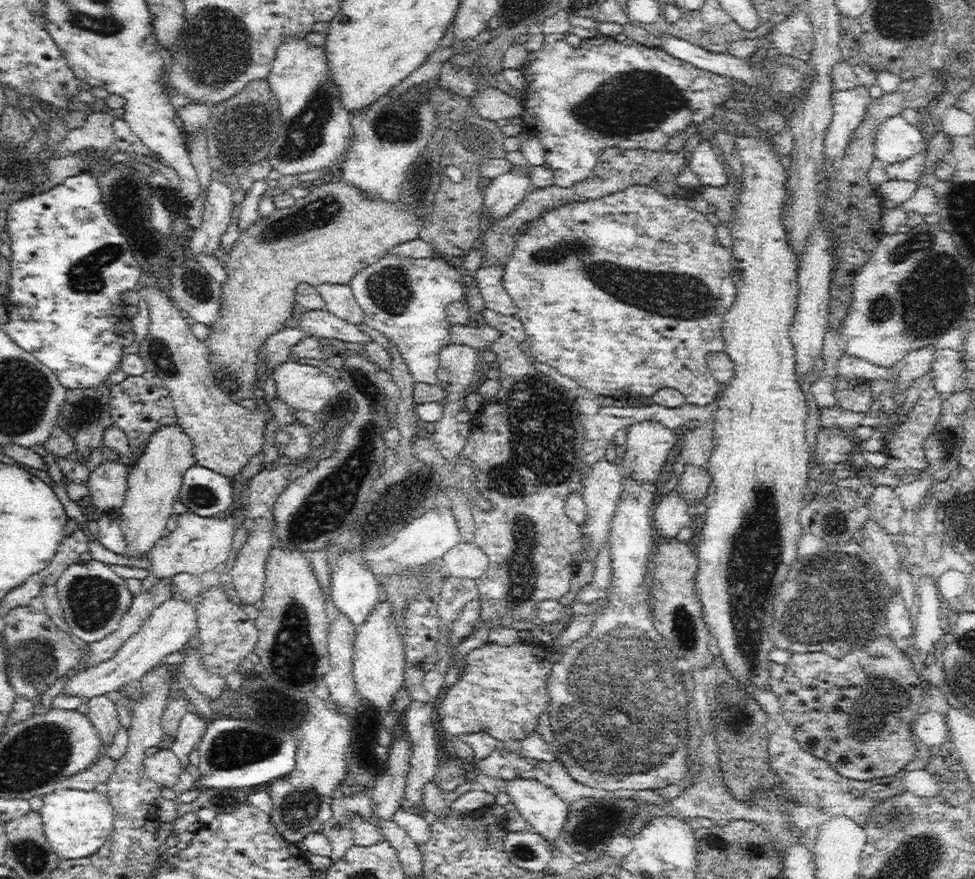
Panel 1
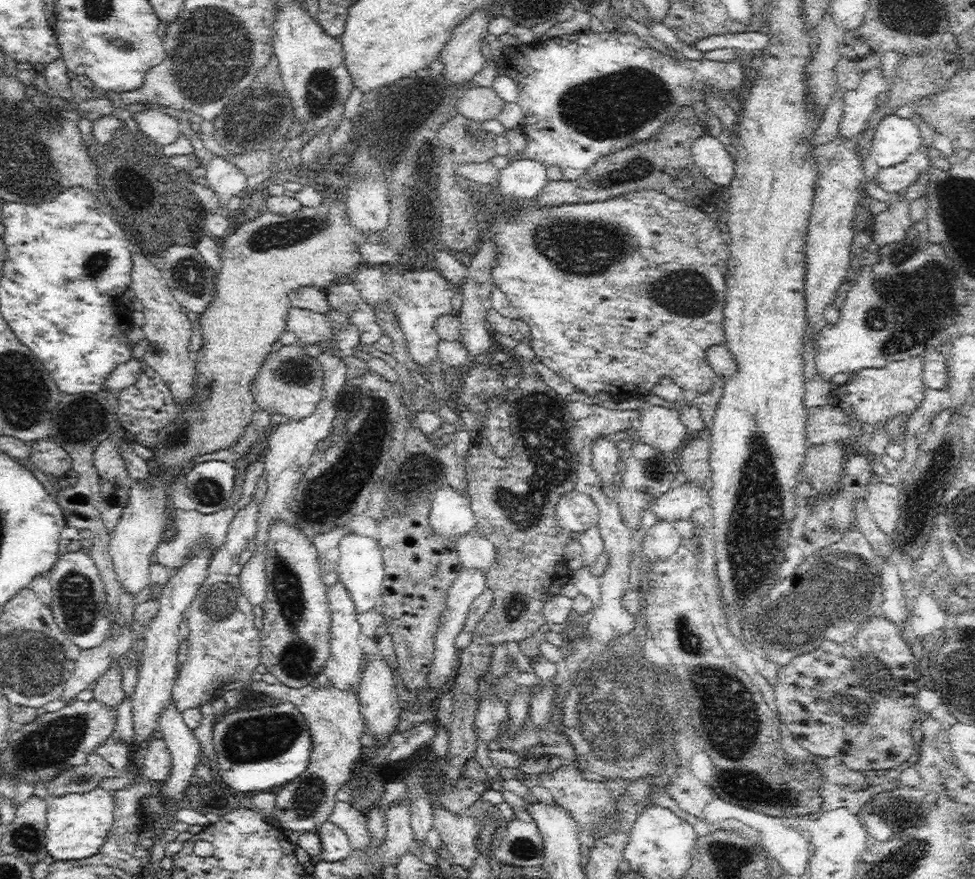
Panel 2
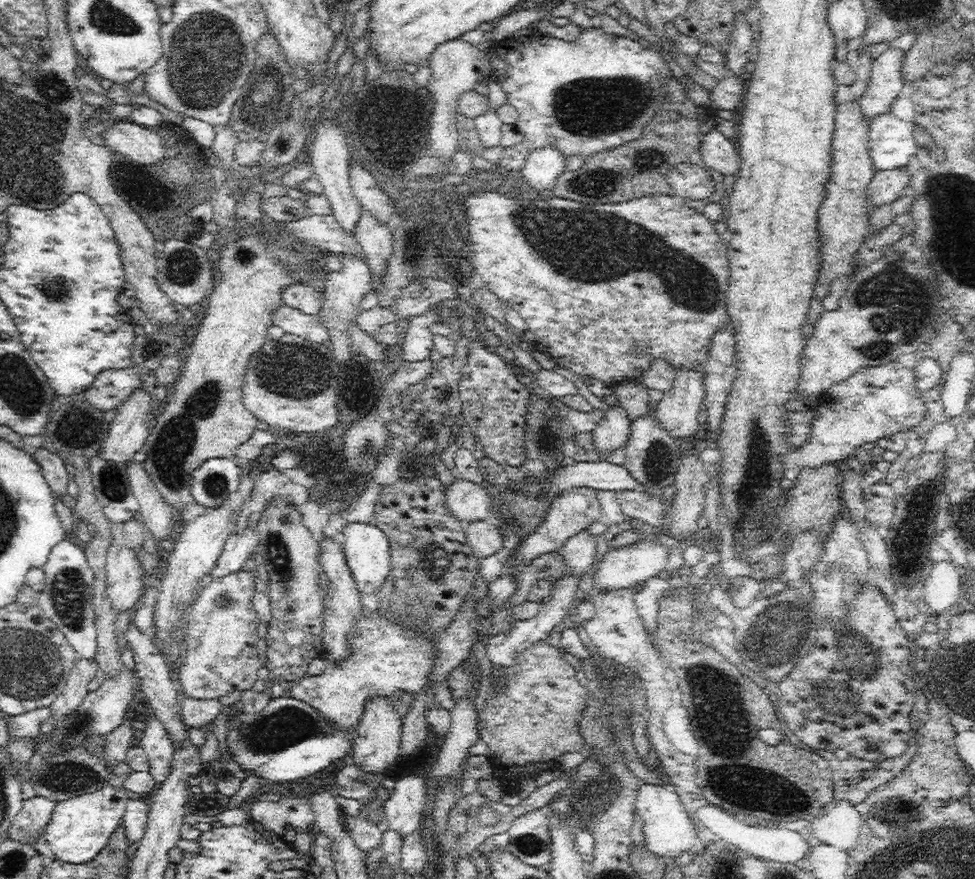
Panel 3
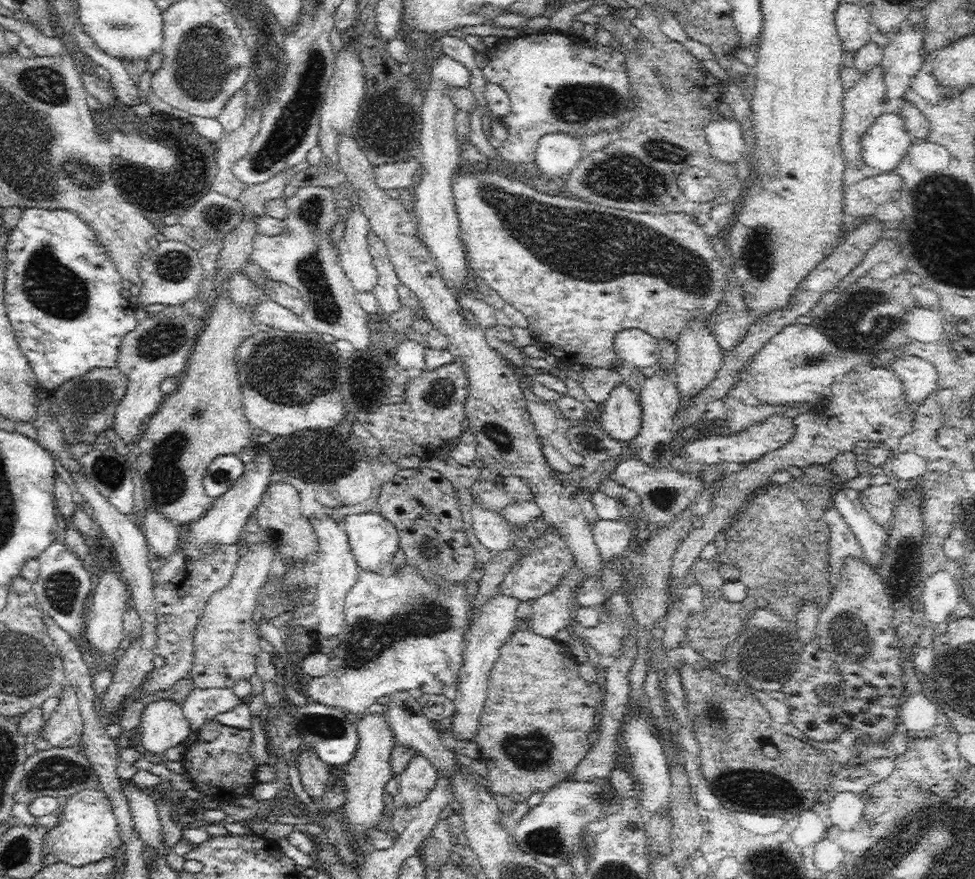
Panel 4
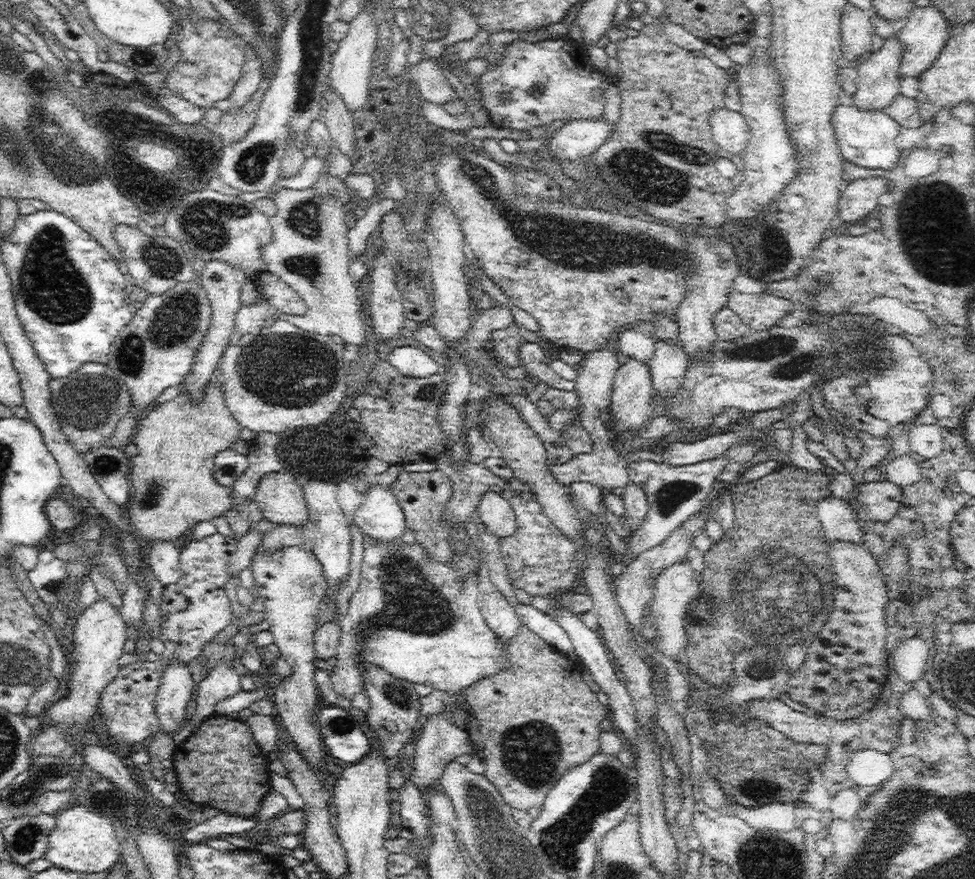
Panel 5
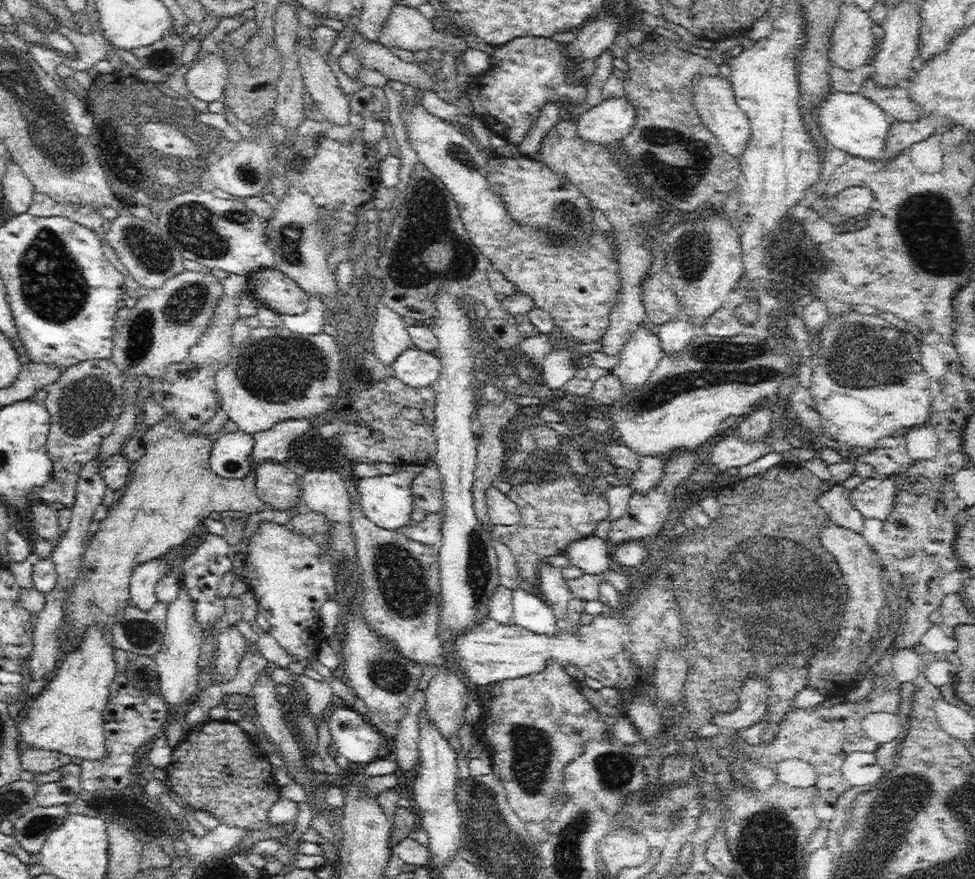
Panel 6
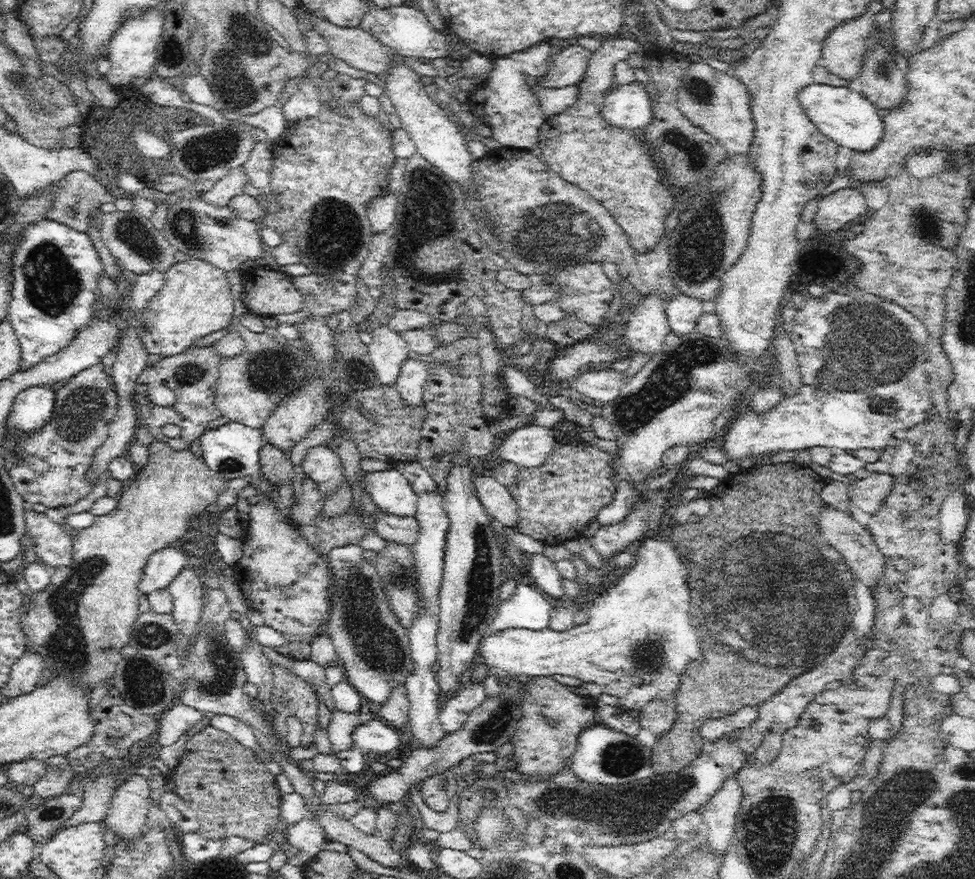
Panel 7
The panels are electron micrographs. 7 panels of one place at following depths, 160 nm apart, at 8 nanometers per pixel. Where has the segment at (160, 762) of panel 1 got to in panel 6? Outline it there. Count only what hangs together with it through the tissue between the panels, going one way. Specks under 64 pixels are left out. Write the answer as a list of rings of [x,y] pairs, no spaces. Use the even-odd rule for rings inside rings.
[[[180,576],[177,600],[165,607],[163,642],[160,650],[153,657],[157,664],[158,675],[160,675],[158,685],[160,685],[161,696],[165,702],[174,705],[186,704],[197,693],[200,644],[205,634],[195,618],[194,606],[188,595],[188,589],[181,580]]]

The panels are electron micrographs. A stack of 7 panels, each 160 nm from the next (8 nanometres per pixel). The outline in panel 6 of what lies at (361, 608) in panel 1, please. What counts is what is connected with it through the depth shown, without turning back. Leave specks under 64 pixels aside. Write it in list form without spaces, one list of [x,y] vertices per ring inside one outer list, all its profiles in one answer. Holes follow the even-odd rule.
[[[402,466],[400,472],[386,474],[386,476],[372,476],[362,478],[359,482],[359,498],[363,514],[378,527],[386,530],[397,531],[411,522],[413,511],[413,495],[411,484],[419,474],[422,466]]]

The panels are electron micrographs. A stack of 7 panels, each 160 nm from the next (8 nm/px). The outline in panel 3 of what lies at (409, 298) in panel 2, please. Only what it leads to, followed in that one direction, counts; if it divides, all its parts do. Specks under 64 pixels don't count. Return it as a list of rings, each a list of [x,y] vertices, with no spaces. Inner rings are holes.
[[[436,308],[426,310],[422,315],[413,315],[409,320],[408,333],[398,360],[418,362],[428,359],[433,348],[433,334],[429,326],[441,320]]]

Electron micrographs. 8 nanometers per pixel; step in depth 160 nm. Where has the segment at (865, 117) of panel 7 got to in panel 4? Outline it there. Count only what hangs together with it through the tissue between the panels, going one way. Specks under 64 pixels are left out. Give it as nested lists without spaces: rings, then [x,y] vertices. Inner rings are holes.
[[[884,112],[862,134],[861,157],[865,165],[889,173],[907,156],[912,142],[902,117],[896,112]]]

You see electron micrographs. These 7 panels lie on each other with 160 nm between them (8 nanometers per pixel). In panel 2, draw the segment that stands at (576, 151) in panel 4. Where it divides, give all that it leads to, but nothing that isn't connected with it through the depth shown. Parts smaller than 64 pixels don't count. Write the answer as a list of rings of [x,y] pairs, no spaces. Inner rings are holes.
[[[532,159],[510,161],[499,171],[495,189],[505,198],[531,202],[549,181],[546,168],[546,165]]]

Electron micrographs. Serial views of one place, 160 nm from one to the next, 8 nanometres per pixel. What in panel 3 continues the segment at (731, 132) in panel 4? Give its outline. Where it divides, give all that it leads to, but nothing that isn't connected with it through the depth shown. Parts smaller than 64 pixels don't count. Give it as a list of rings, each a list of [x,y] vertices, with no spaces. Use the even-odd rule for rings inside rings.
[[[715,129],[705,134],[700,154],[706,167],[736,176],[740,164],[737,143],[727,140],[722,132]]]

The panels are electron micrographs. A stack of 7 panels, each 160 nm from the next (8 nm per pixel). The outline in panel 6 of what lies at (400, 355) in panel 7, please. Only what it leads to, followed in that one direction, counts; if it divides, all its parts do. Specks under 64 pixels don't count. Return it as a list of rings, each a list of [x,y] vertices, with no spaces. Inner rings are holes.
[[[379,302],[372,312],[373,320],[369,324],[374,341],[373,353],[386,366],[392,367],[398,356],[404,350],[412,348],[414,343],[411,341],[406,323],[397,312]]]

